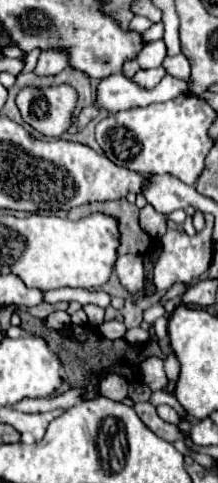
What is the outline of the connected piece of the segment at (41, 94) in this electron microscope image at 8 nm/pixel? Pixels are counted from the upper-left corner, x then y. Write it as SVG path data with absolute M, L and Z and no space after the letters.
M63 83L55 87L23 87L17 107L23 119L47 137L63 135L73 123L77 91Z

